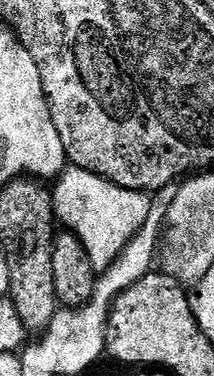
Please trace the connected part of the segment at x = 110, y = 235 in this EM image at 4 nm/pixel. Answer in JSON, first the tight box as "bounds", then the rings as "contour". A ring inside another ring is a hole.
{"bounds":[58,167,137,270],"contour":[[[65,167],[58,177],[58,220],[67,231],[75,232],[97,270],[110,267],[124,245],[136,233],[137,193],[126,190],[84,168]],[[64,223],[64,224],[62,224]]]}

